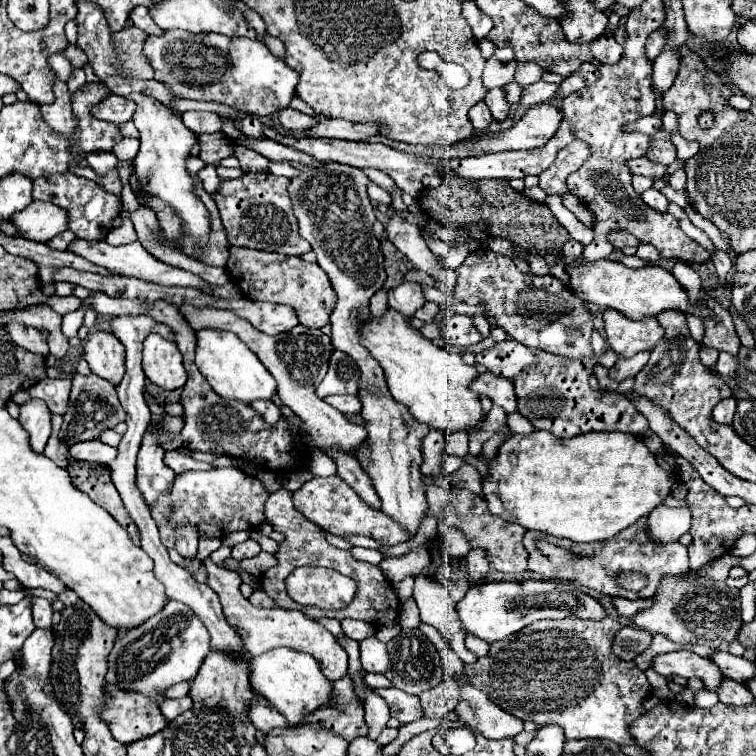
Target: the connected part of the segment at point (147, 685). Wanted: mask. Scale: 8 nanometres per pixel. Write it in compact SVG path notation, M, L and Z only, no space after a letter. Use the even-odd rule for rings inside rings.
M168 601L156 617L148 619L142 627L130 629L116 641L108 657L106 681L124 691L142 693L160 707L160 703L164 703L166 689L182 681L192 681L208 653L210 635L204 623L200 623L192 613L180 613L178 601Z

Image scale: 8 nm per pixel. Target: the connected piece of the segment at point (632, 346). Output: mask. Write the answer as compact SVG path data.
M604 309L602 317L606 341L620 359L632 357L640 351L652 351L664 337L664 329L660 327L656 317L632 321L626 315L620 315L620 311L612 309Z

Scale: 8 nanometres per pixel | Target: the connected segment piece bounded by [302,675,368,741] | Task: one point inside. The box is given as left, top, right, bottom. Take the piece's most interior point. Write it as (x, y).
(344, 716)

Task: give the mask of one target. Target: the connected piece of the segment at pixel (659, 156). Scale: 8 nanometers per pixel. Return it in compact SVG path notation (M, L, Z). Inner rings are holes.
M652 139L646 157L652 159L654 163L670 165L676 159L676 147L672 145L670 139Z

